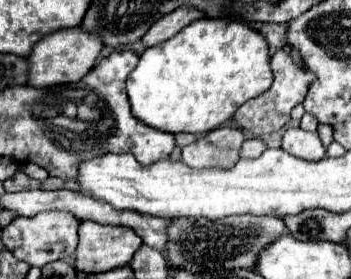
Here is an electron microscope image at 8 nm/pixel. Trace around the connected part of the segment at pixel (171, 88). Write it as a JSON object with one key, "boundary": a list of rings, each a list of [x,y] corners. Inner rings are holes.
{"boundary":[[[198,19],[172,39],[146,49],[126,79],[132,115],[166,133],[202,135],[230,121],[234,111],[272,85],[266,39],[240,21]]]}

